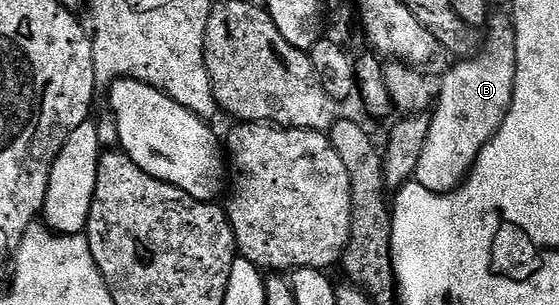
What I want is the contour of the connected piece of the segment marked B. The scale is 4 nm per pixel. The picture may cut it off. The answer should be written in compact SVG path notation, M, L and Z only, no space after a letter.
M490 18L483 35L483 46L477 54L462 58L449 72L442 74L442 95L438 97L431 111L427 145L423 145L423 157L419 157L419 169L415 181L431 193L447 194L464 183L469 170L475 165L479 153L495 137L497 130L509 112L509 106L515 93L515 73L517 72L517 46L512 18Z

